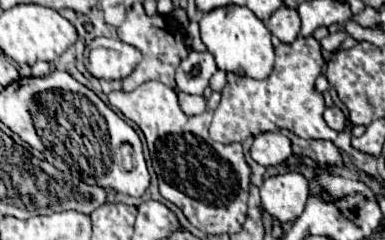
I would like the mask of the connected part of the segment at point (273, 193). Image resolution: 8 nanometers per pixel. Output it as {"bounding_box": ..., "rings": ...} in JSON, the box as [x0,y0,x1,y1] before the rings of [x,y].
{"bounding_box":[261,172,309,224],"rings":[[[287,172],[271,176],[261,186],[261,206],[281,224],[289,224],[303,212],[309,198],[309,182],[303,174]]]}

